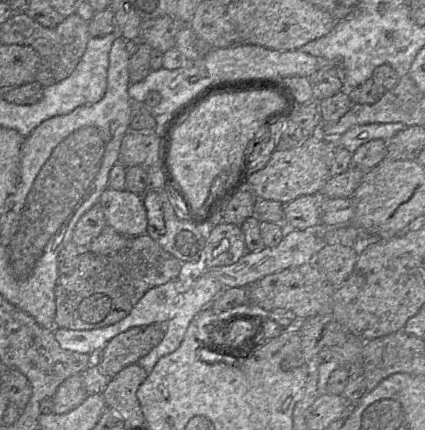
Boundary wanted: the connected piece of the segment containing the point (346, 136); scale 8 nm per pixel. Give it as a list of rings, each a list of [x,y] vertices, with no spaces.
[[[399,122],[357,125],[334,140],[349,152],[353,153],[358,147],[373,139],[388,141],[406,127],[406,125]]]

